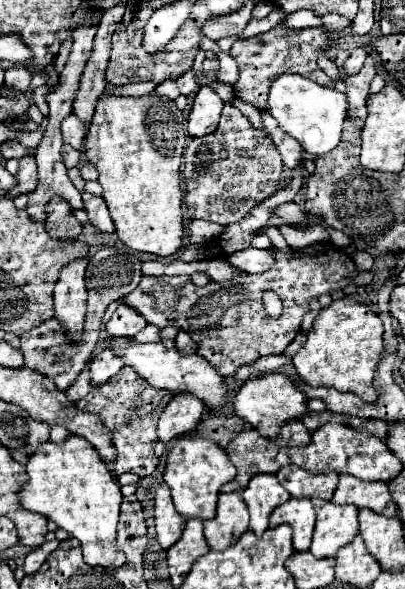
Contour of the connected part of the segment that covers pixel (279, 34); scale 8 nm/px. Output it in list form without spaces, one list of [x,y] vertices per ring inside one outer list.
[[[283,24],[271,28],[269,32],[257,34],[253,38],[243,38],[237,40],[229,54],[237,60],[239,64],[239,80],[233,86],[235,88],[235,96],[243,102],[253,104],[259,110],[267,108],[267,94],[269,94],[269,86],[271,82],[281,76],[281,74],[301,74],[311,78],[317,84],[323,84],[327,88],[333,88],[335,82],[333,78],[329,78],[319,66],[317,66],[317,58],[319,56],[327,56],[331,50],[335,48],[333,38],[323,30],[323,28],[309,28],[309,30],[291,30]]]

